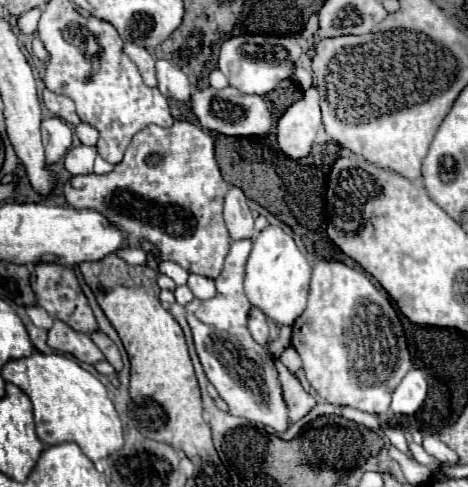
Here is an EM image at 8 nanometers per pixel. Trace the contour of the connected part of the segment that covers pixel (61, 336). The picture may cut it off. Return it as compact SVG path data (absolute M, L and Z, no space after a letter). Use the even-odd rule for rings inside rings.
M58 319L54 321L54 327L48 331L48 345L54 351L70 353L78 361L88 363L88 365L96 365L98 361L104 359L102 351L92 343L92 339L86 333L74 331L72 327L68 327L66 323Z

